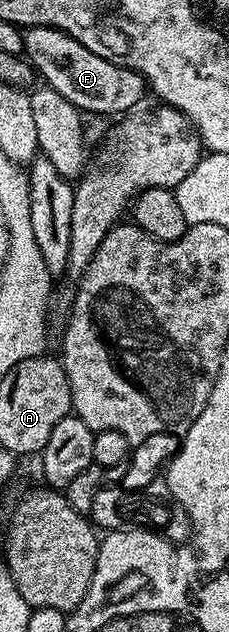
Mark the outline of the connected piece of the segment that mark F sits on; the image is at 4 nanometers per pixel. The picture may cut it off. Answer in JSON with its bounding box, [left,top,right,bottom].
[21,26,147,116]

